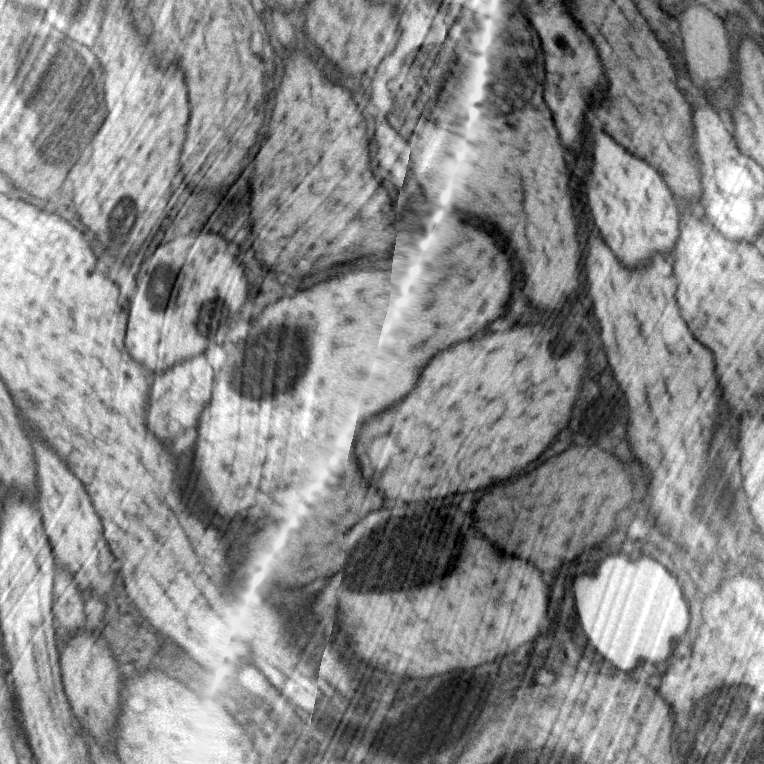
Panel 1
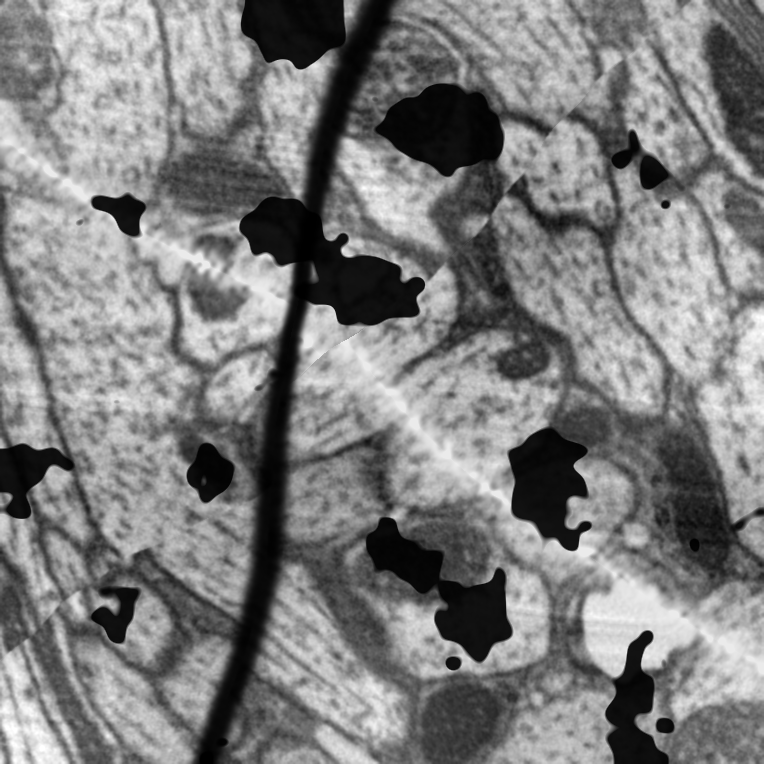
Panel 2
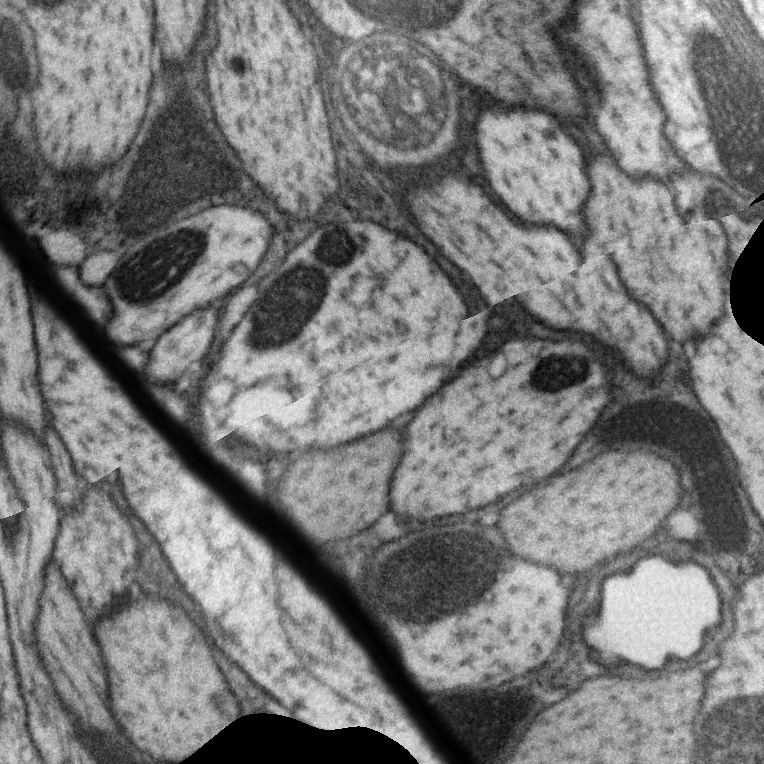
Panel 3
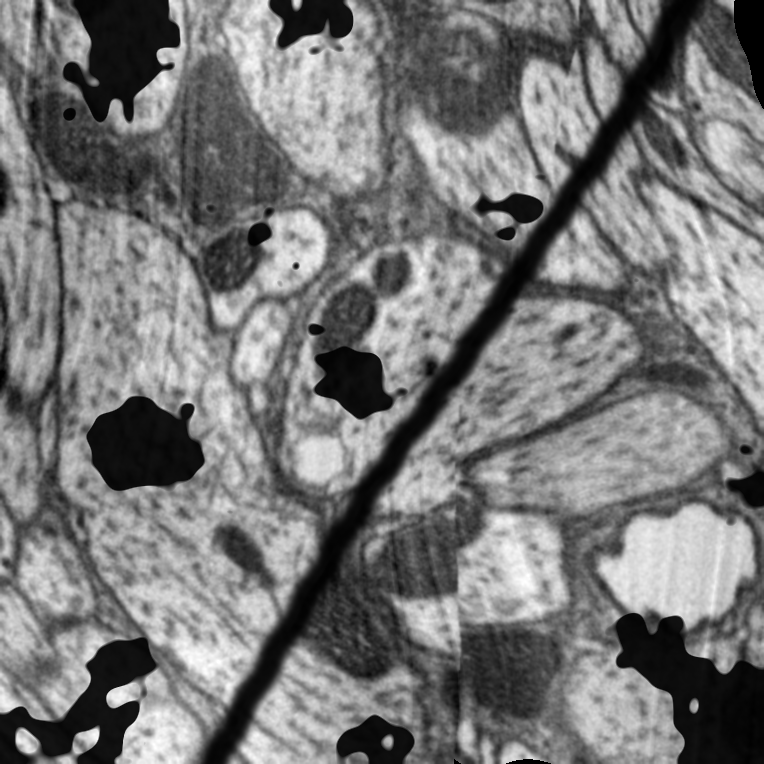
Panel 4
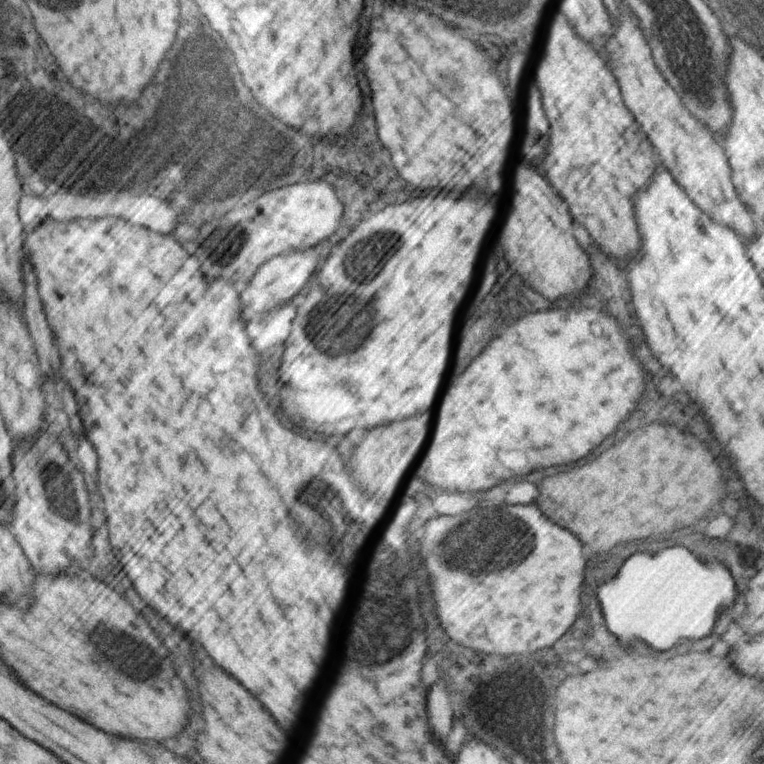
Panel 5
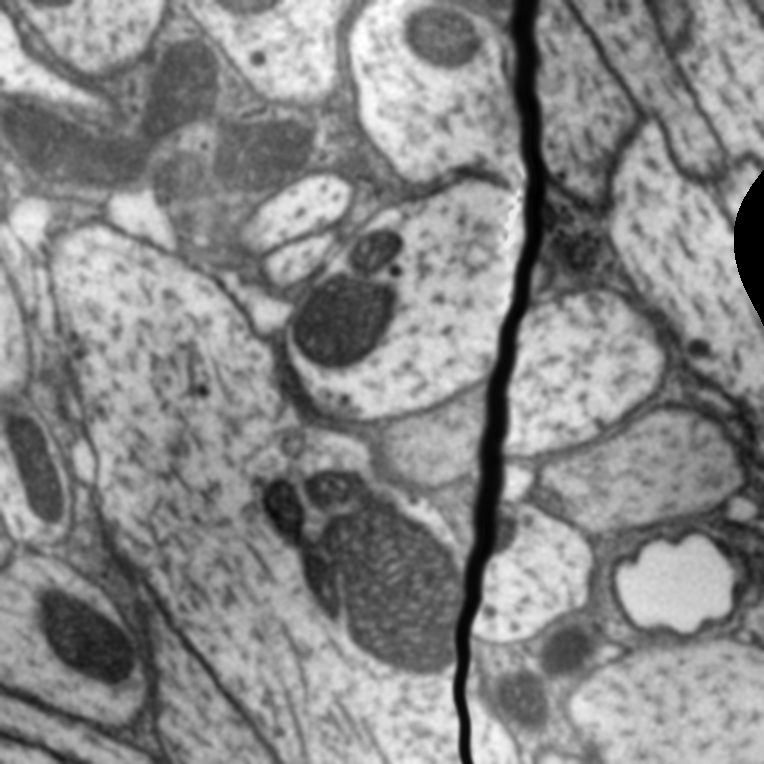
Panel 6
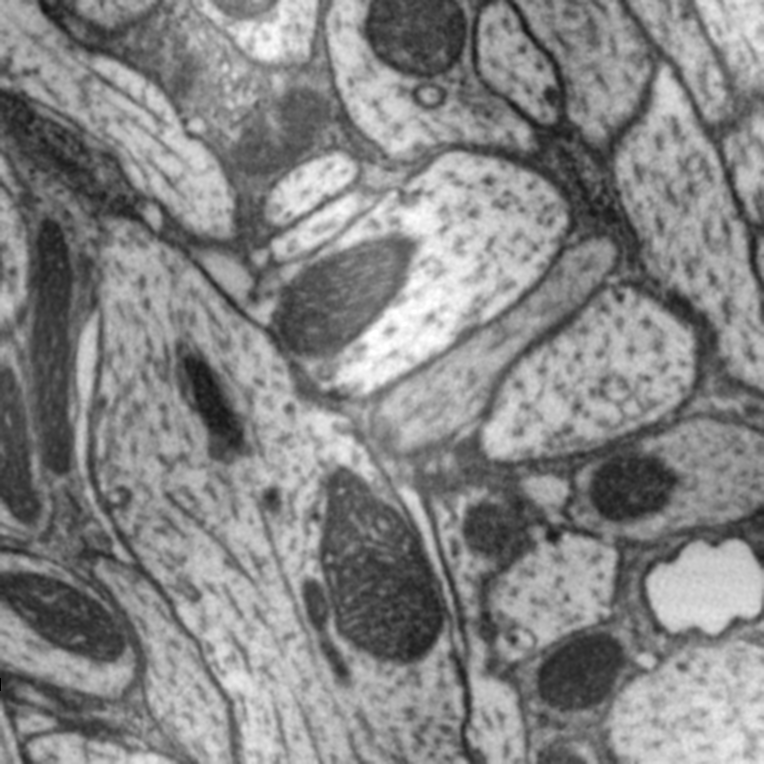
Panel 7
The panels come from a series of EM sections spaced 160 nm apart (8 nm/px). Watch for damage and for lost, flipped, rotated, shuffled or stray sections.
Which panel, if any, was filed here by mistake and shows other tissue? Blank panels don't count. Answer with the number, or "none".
none

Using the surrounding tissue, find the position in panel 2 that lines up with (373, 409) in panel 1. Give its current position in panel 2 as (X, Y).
(359, 438)

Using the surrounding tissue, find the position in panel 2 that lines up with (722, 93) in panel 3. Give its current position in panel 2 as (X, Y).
(705, 43)

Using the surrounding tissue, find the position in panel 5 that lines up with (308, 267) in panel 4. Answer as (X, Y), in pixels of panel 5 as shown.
(308, 245)

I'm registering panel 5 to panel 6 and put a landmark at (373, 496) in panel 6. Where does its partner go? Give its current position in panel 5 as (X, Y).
(370, 493)

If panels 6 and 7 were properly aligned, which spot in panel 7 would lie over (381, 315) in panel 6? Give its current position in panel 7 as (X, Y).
(374, 295)

